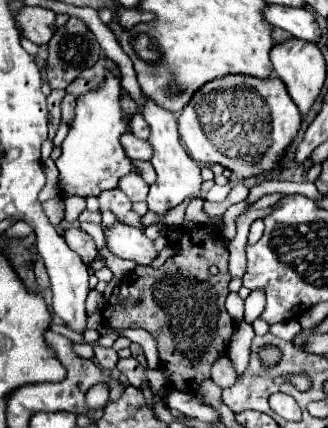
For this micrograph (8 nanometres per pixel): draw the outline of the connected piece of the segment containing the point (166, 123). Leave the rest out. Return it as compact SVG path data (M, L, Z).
M147 100L145 104L145 110L143 110L143 116L145 120L149 122L151 126L151 136L149 136L149 144L153 146L153 158L151 158L151 164L157 172L157 182L149 188L149 196L147 196L147 204L149 204L149 210L159 214L159 216L165 216L171 208L183 204L187 198L202 198L203 200L220 200L222 194L222 200L224 200L231 186L219 186L214 184L212 187L218 187L218 189L212 189L207 193L203 193L201 190L201 184L203 184L203 178L201 178L201 168L197 166L197 162L193 162L187 154L187 150L183 148L181 140L179 140L179 134L177 134L177 118L173 112L167 112L163 108L155 108L155 104L151 104L151 100Z

